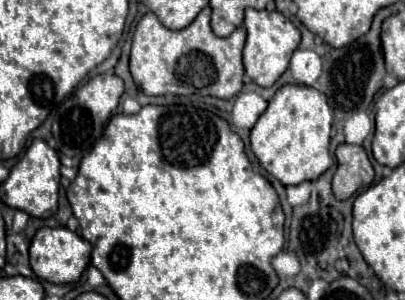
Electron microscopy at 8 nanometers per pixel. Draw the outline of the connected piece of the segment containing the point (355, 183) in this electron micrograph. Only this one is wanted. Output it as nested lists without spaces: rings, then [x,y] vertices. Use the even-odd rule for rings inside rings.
[[[340,144],[336,148],[338,170],[332,180],[332,190],[338,200],[354,196],[358,190],[366,188],[374,180],[374,168],[362,146]]]

